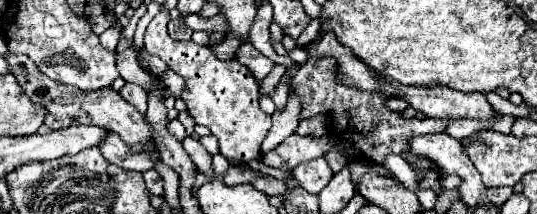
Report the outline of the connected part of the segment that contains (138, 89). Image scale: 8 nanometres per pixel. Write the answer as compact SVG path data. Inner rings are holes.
M126 84L122 90L120 90L122 98L126 102L130 102L132 106L136 106L136 110L140 114L146 112L146 90L142 86L136 86L136 84Z

